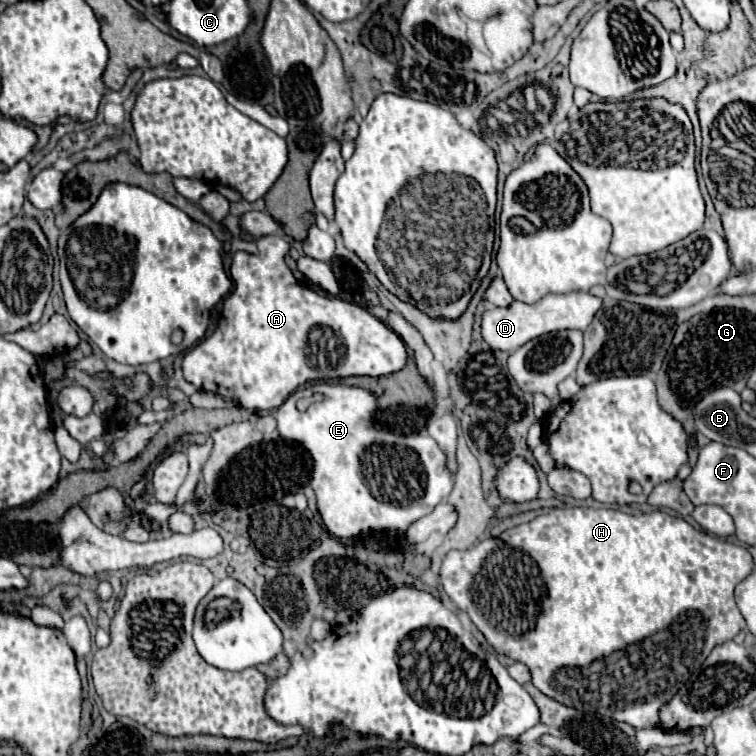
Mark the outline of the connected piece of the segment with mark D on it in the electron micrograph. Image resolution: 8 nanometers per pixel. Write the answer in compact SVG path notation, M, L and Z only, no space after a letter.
M569 292L569 294L549 294L545 298L541 298L535 304L523 304L523 302L513 302L509 308L493 308L487 310L483 314L483 324L481 324L481 334L485 338L485 342L493 348L493 350L507 350L507 352L515 352L517 348L521 348L521 344L527 344L529 340L547 334L547 332L555 332L555 330L569 330L569 328L577 328L577 330L585 330L593 316L599 312L603 300L589 294L589 292Z

